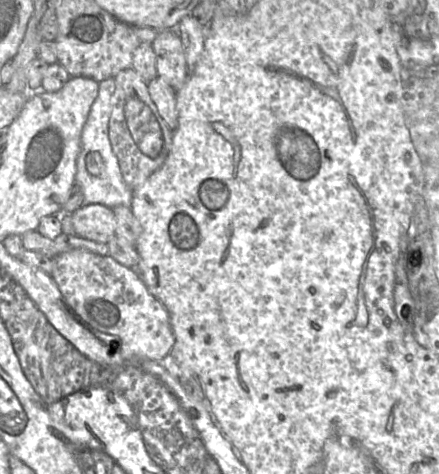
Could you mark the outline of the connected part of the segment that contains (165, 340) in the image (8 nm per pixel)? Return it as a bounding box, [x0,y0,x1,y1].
[52,249,175,361]

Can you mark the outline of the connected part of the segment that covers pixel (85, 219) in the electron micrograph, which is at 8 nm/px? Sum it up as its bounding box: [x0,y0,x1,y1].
[70,204,116,244]

